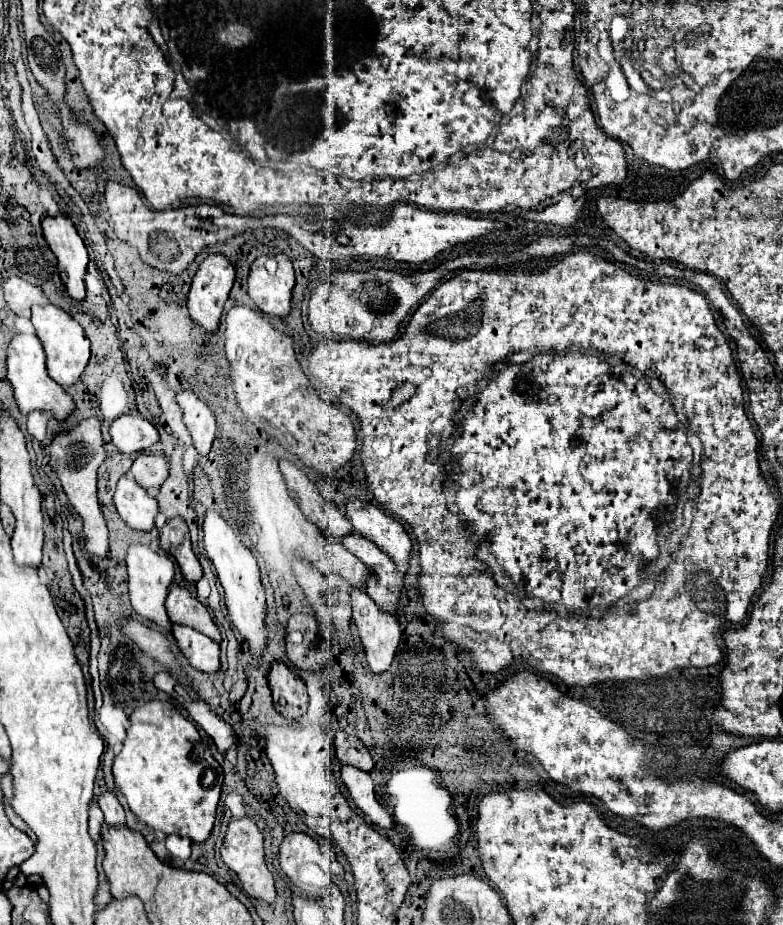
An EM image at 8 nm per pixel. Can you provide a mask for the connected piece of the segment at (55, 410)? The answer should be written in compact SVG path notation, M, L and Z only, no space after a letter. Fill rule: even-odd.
M34 332L16 334L8 344L8 358L6 358L8 372L6 372L6 378L12 384L16 404L24 414L28 414L32 410L50 410L52 416L56 416L58 420L64 420L74 410L74 402L66 394L66 390L48 376L44 356L46 356L46 352L42 348L42 342L38 340L38 336Z

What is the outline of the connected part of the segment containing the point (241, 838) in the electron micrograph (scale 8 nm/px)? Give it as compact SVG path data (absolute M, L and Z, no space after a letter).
M242 816L242 818L232 818L228 824L228 832L224 838L224 844L220 848L220 856L224 860L224 864L236 872L240 884L244 886L246 894L252 898L262 898L264 902L272 904L274 896L276 896L276 888L274 888L274 876L266 866L264 860L264 834L258 828L258 824L250 818L250 816Z

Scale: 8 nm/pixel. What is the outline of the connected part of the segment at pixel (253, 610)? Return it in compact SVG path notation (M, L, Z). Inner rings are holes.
M208 510L206 512L202 530L204 530L202 540L204 540L206 554L212 560L216 574L218 574L218 580L224 588L224 600L226 600L228 616L234 622L234 626L238 628L238 632L250 644L252 656L258 658L266 646L266 628L264 628L266 602L264 602L264 586L262 586L262 578L260 578L258 560L252 554L252 550L244 546L238 532L224 520L220 510Z

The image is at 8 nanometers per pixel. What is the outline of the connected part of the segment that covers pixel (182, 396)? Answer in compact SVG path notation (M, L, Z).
M190 390L178 394L178 404L184 412L184 424L194 440L194 448L198 450L198 454L206 456L216 438L216 416L208 408L208 404Z

